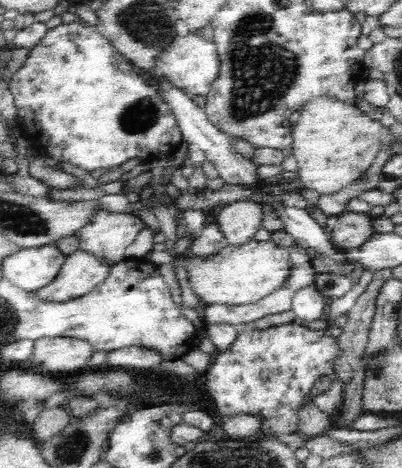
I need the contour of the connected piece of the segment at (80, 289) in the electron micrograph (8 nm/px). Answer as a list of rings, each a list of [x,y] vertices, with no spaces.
[[[77,249],[66,256],[58,274],[46,286],[28,291],[27,295],[44,304],[62,304],[90,292],[106,276],[109,268]]]

